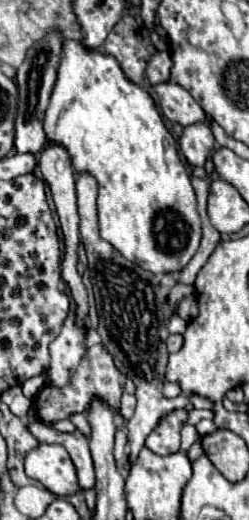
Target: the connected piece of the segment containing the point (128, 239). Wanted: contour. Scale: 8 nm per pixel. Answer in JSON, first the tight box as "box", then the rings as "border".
{"box":[43,39,201,275],"border":[[[67,39],[43,127],[49,141],[55,141],[69,151],[71,165],[77,173],[87,171],[95,175],[99,183],[99,231],[105,241],[109,241],[127,261],[155,275],[187,267],[201,241],[201,219],[191,177],[179,161],[175,139],[167,131],[153,97],[123,75],[117,59],[103,55],[101,51],[87,51],[79,41]]]}

